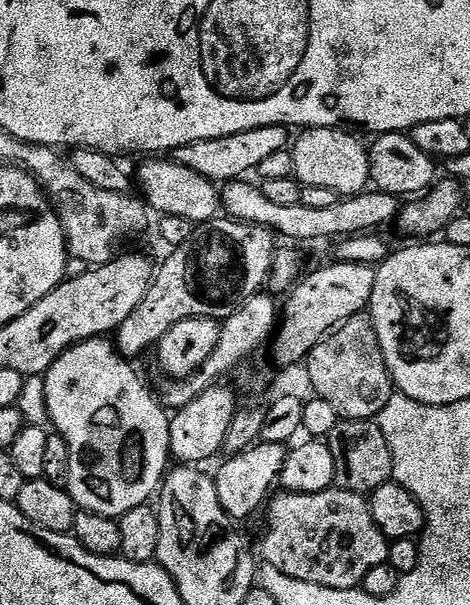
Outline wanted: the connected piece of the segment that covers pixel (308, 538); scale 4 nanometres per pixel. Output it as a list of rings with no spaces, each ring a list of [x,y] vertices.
[[[337,487],[319,493],[279,494],[265,510],[266,534],[262,537],[265,564],[276,567],[276,571],[284,571],[284,575],[300,579],[300,583],[357,589],[372,567],[389,562],[391,542],[377,526],[370,502],[363,494]]]

